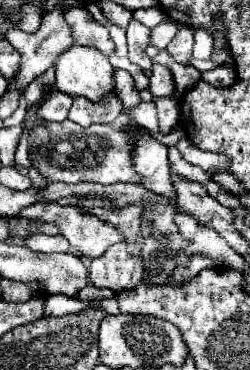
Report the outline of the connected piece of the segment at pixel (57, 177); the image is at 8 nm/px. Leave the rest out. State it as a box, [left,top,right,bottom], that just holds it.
[30,70,142,184]

